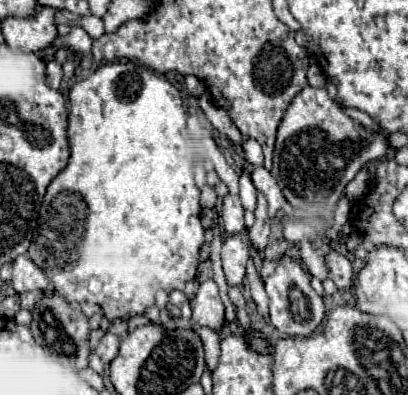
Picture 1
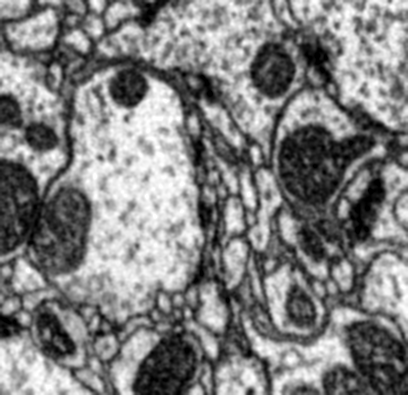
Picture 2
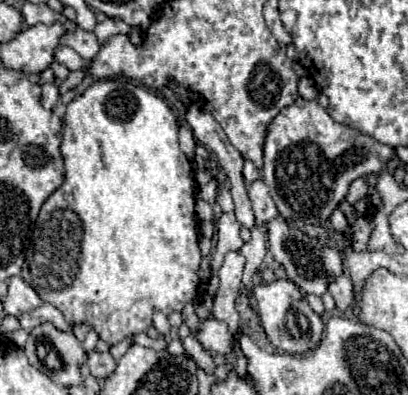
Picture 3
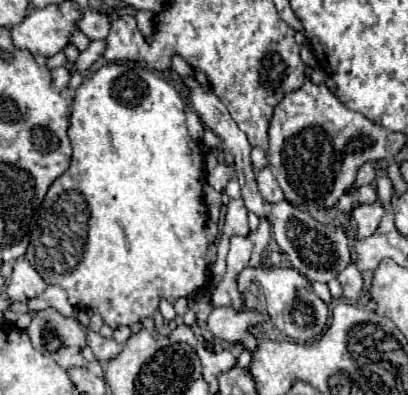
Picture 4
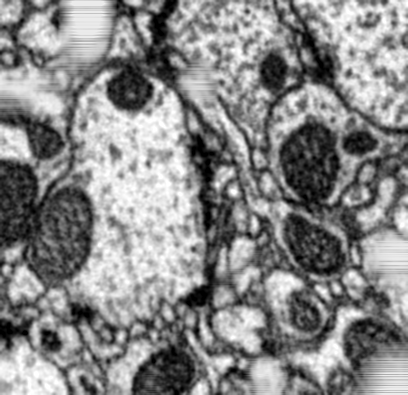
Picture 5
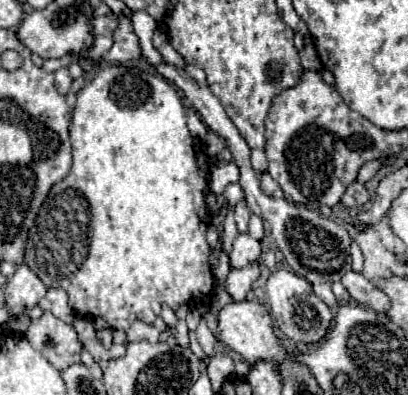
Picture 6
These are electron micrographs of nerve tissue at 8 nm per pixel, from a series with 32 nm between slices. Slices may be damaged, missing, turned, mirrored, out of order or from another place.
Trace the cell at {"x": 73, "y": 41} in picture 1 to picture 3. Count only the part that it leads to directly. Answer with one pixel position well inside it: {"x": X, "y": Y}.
{"x": 68, "y": 56}

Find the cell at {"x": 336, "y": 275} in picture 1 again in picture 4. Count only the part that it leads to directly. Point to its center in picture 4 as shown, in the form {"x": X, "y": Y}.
{"x": 353, "y": 283}

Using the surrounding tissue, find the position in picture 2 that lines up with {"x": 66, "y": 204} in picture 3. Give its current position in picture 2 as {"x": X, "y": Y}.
{"x": 72, "y": 186}

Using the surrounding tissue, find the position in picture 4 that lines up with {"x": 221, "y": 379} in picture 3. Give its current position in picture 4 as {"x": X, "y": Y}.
{"x": 225, "y": 364}

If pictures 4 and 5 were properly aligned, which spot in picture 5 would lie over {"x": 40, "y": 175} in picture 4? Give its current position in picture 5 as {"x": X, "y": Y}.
{"x": 40, "y": 175}

